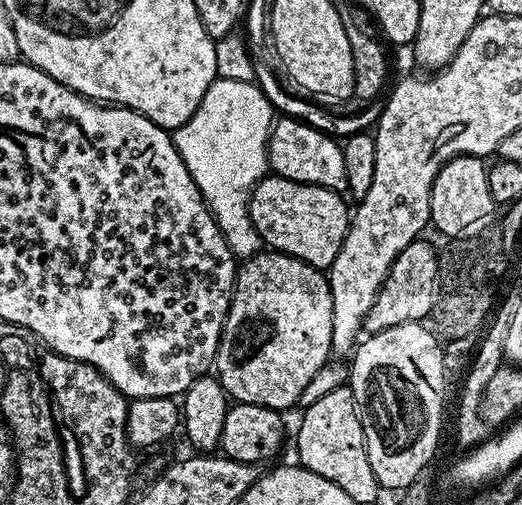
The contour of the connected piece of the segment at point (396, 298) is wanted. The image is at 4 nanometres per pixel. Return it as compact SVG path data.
M417 238L398 254L398 258L388 271L388 276L376 295L374 306L370 306L366 328L369 333L390 330L399 324L415 324L431 317L436 297L436 279L438 278L438 248L427 244L424 238Z

